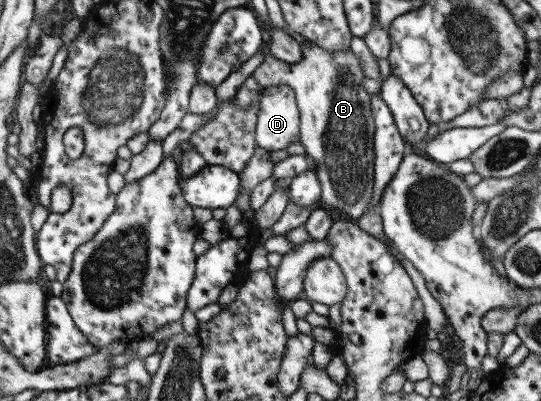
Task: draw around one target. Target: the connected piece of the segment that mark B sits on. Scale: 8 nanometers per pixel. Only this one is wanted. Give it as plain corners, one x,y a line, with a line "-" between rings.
306,40
300,45
301,55
297,63
285,63
271,54
264,55
263,61
254,67
254,80
265,89
277,84
287,85
294,93
294,101
299,113
298,142
304,147
305,157
311,166
317,181
320,183
320,199
325,209
335,209
337,213
345,213
351,220
357,220
368,207
374,183
374,152
373,135
374,123
371,117
369,95
361,87
363,69
357,57
350,50
328,52
319,44

